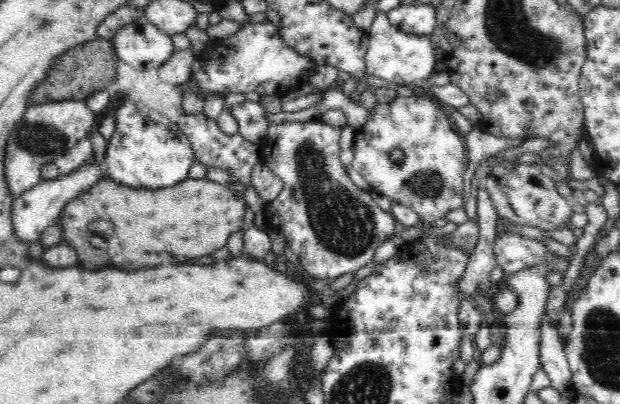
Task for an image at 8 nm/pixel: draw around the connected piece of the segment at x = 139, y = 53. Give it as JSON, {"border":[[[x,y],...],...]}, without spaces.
{"border":[[[144,16],[122,26],[112,42],[119,60],[134,70],[157,69],[175,52],[172,37]]]}

